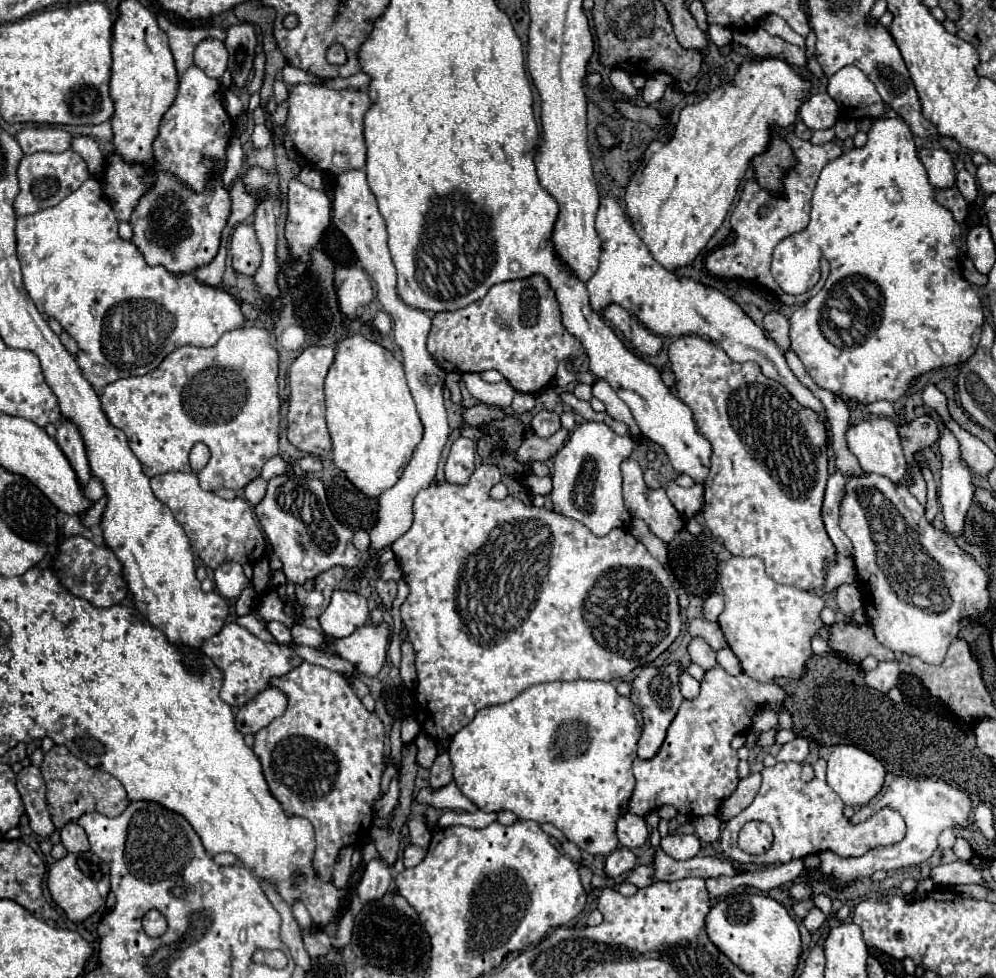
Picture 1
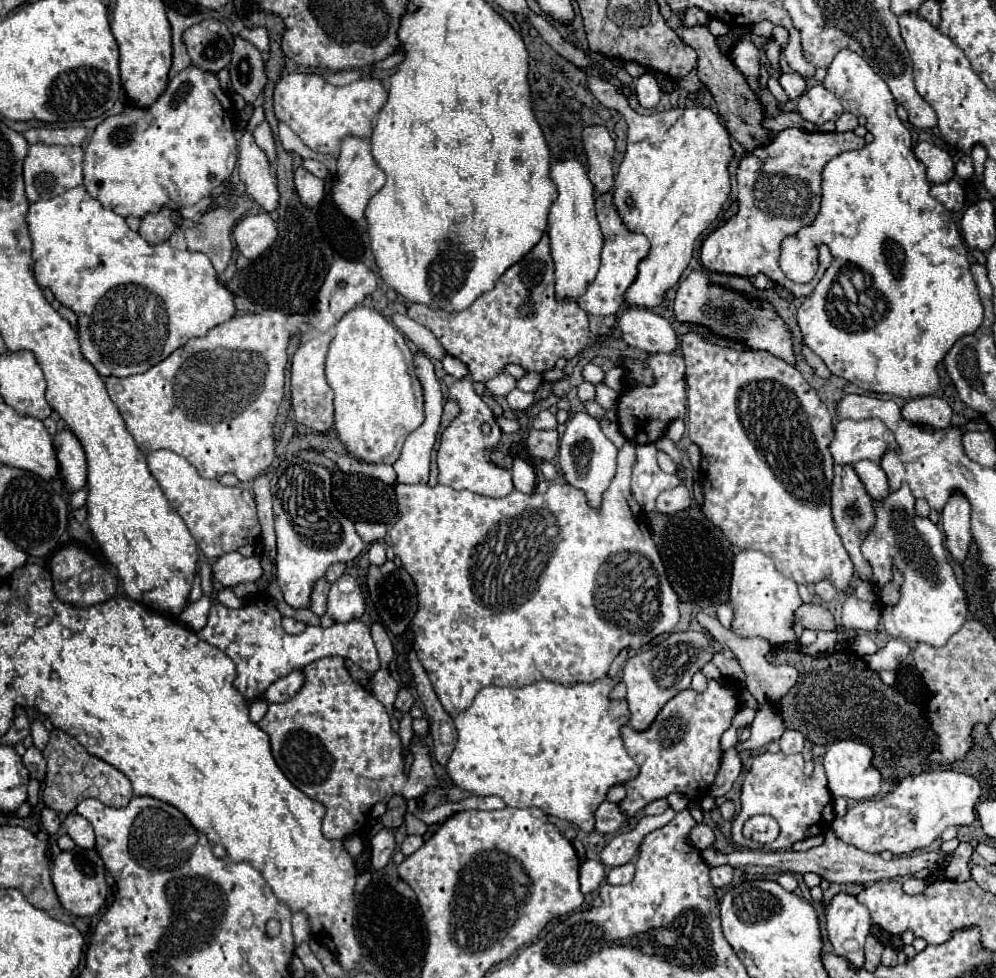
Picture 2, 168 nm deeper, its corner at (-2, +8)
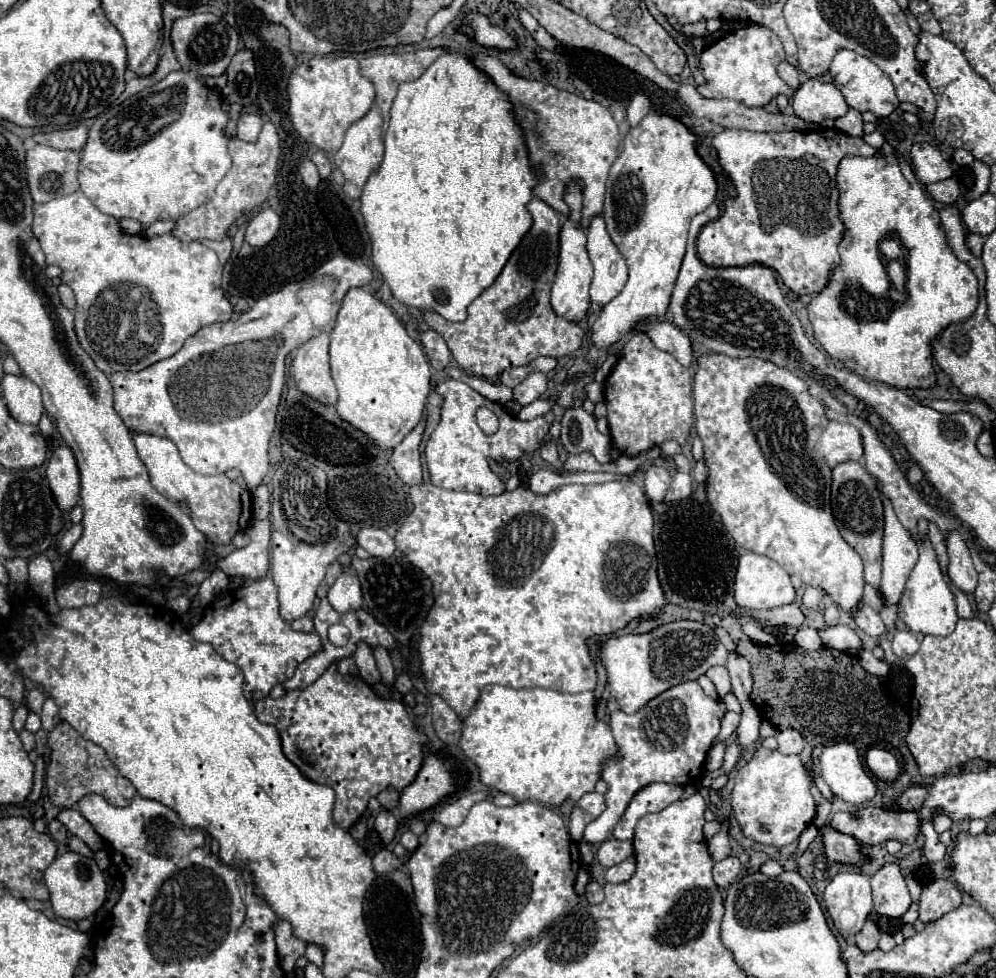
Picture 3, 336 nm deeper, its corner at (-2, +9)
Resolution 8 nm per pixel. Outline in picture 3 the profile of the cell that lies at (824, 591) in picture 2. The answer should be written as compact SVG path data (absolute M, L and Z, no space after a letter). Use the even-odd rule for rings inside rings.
M809 586L809 588L805 590L805 596L803 596L803 606L805 606L807 610L813 610L813 608L817 608L817 606L821 604L823 596L825 596L825 592L823 592L821 588Z

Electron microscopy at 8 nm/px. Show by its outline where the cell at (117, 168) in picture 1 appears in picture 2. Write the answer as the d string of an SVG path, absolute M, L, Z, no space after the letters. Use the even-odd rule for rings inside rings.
M189 65L187 69L183 69L181 73L177 73L167 89L157 97L157 101L149 107L127 107L125 111L117 113L117 115L111 115L107 119L103 119L97 129L93 131L87 147L85 147L85 157L83 157L83 187L87 189L87 193L97 199L103 207L115 211L117 215L121 217L145 217L147 213L157 213L161 209L183 209L183 207L189 207L189 205L195 205L199 203L203 197L211 195L211 191L215 187L219 187L221 183L225 183L231 173L233 173L233 167L237 163L237 139L235 139L235 127L233 123L233 117L235 117L235 109L231 98L221 89L217 77L213 73L203 73L201 69L195 69L193 65Z

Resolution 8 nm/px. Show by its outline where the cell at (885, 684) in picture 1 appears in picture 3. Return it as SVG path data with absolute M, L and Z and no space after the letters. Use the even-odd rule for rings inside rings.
M909 630L907 632L895 632L895 636L893 636L893 652L897 656L911 656L911 654L917 652L917 648L919 648L919 642L917 642L913 632L909 632Z

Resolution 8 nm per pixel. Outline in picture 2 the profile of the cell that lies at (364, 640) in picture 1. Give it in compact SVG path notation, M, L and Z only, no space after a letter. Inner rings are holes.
M261 593L255 601L249 601L243 607L245 609L229 609L221 603L213 603L209 611L209 621L197 635L203 641L221 649L227 657L235 661L237 665L235 687L249 701L263 697L263 693L267 691L271 683L289 675L291 671L303 669L305 665L323 657L331 657L331 655L349 657L369 675L373 675L379 669L379 657L375 651L369 627L363 625L361 621L349 621L345 625L335 623L329 629L307 627L299 635L289 635L281 627L283 617L273 597Z

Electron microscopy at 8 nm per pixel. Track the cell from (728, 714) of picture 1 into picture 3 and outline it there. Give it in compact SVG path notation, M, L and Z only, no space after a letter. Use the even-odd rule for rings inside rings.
M683 682L671 690L653 698L637 714L613 712L609 724L615 742L623 754L619 762L607 762L603 766L603 780L609 784L607 810L593 822L587 824L583 840L591 844L601 844L611 838L615 824L623 818L631 796L653 782L665 784L699 784L703 778L703 764L713 740L721 730L721 718L727 708L721 698L707 696L697 682Z

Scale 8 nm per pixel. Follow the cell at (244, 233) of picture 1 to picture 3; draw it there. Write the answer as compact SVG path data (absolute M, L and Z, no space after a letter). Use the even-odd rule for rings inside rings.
M265 208L261 210L247 226L247 232L245 232L245 242L253 248L263 248L267 242L273 240L273 236L277 234L279 230L279 216L271 210L271 208Z

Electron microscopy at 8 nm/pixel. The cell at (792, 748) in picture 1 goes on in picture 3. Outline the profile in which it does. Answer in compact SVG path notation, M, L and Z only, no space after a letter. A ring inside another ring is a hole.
M783 730L779 732L777 740L779 740L779 752L783 754L801 754L805 744L803 736L797 730Z

